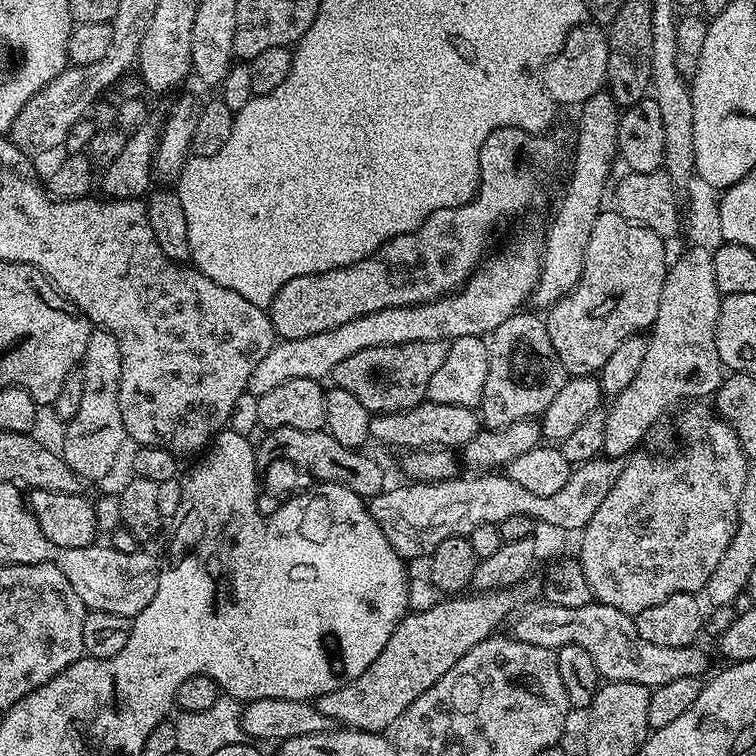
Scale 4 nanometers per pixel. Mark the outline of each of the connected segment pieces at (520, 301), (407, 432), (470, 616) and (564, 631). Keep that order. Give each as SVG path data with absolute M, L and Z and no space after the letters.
M528 236L513 248L504 248L496 253L493 251L462 288L440 296L437 300L378 310L310 338L280 340L270 350L270 354L266 354L266 358L254 366L254 374L250 374L248 379L248 392L258 397L266 394L266 390L274 390L274 386L282 386L282 382L290 382L294 378L323 381L331 377L338 362L346 362L350 354L358 354L358 350L370 350L374 346L435 340L451 342L463 336L487 337L495 328L502 326L506 318L521 311L529 303L540 277L541 251L541 237Z
M425 399L422 404L415 404L401 412L382 412L370 418L370 437L380 444L389 444L399 450L418 448L463 449L470 438L482 431L482 421L477 409L466 406L446 406L442 402Z
M521 582L510 588L489 588L476 594L480 596L456 594L451 598L441 599L440 603L430 606L430 610L409 611L398 622L394 634L390 634L390 642L382 646L382 654L378 654L378 658L374 658L374 662L370 662L370 666L366 666L366 670L362 670L358 678L349 680L348 683L330 694L322 694L319 700L315 701L316 708L322 710L322 714L326 714L330 722L337 722L346 728L354 728L357 732L383 733L391 729L396 719L406 710L406 706L410 706L410 702L418 698L418 694L426 694L426 690L430 690L430 686L434 686L434 682L438 682L442 674L452 672L471 648L485 643L491 637L488 635L508 615L511 617L517 609L527 605L533 599L531 596L535 592L537 595L537 585L535 588L532 582Z
M547 602L539 603L525 607L515 617L515 643L553 650L571 644L582 646L582 650L590 654L598 674L605 681L638 682L642 686L654 689L666 686L666 682L674 682L678 678L703 677L704 671L708 668L708 656L700 646L654 646L654 642L646 642L646 638L638 634L635 619L627 616L622 610L614 610L614 606L606 606L599 602L586 606L554 606Z

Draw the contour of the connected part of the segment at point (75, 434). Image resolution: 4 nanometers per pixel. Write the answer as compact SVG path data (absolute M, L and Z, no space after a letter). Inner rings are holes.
M104 328L92 331L78 374L82 378L82 403L78 414L67 421L62 455L66 466L70 466L81 481L88 482L102 479L115 466L120 447L126 444L122 410L118 410L118 382L122 378L122 350L118 350L118 338Z

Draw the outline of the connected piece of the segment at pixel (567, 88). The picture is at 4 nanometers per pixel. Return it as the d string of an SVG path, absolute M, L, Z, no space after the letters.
M585 22L572 27L566 36L566 42L558 54L548 60L541 72L541 80L547 93L558 106L577 107L601 91L606 84L608 66L608 35L607 31L595 22Z

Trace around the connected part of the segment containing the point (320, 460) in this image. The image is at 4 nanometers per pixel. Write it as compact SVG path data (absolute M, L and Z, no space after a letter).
M274 428L267 435L256 448L257 465L267 466L275 460L289 460L306 470L313 481L341 484L365 498L377 496L386 487L384 472L374 457L367 456L367 451L342 446L342 442L337 442L327 430Z

